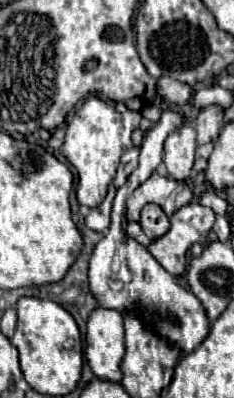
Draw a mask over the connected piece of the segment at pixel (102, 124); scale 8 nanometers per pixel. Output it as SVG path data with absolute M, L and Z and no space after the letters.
M97 95L87 97L85 103L77 109L69 125L66 125L61 153L79 171L77 199L81 205L87 205L87 207L101 205L101 201L105 199L107 187L115 177L121 153L133 147L131 133L137 129L139 121L141 121L141 113L137 111L119 113L113 101L105 101Z

